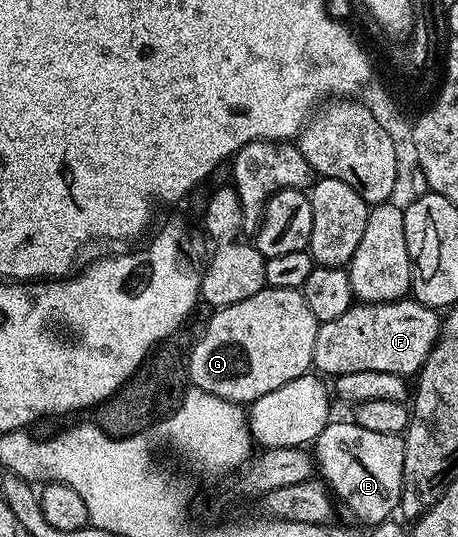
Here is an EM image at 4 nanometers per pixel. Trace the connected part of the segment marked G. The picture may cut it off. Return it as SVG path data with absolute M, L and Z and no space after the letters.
M265 287L257 295L249 295L249 299L241 299L241 303L224 305L212 313L215 314L208 319L199 342L191 353L189 349L189 381L194 388L226 401L250 403L269 395L269 391L277 391L277 387L285 387L289 379L297 379L312 368L313 343L321 323L309 311L309 303L305 303L300 290Z

